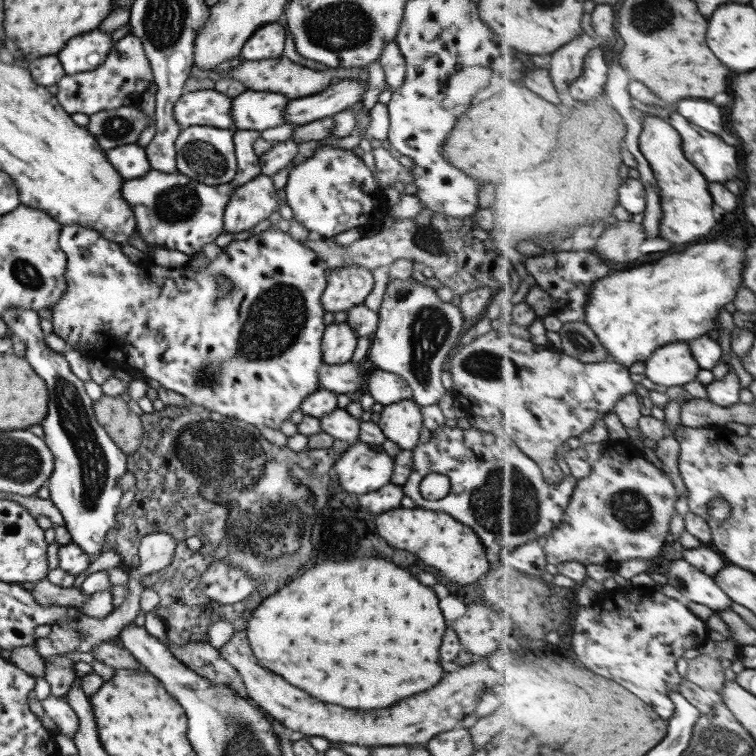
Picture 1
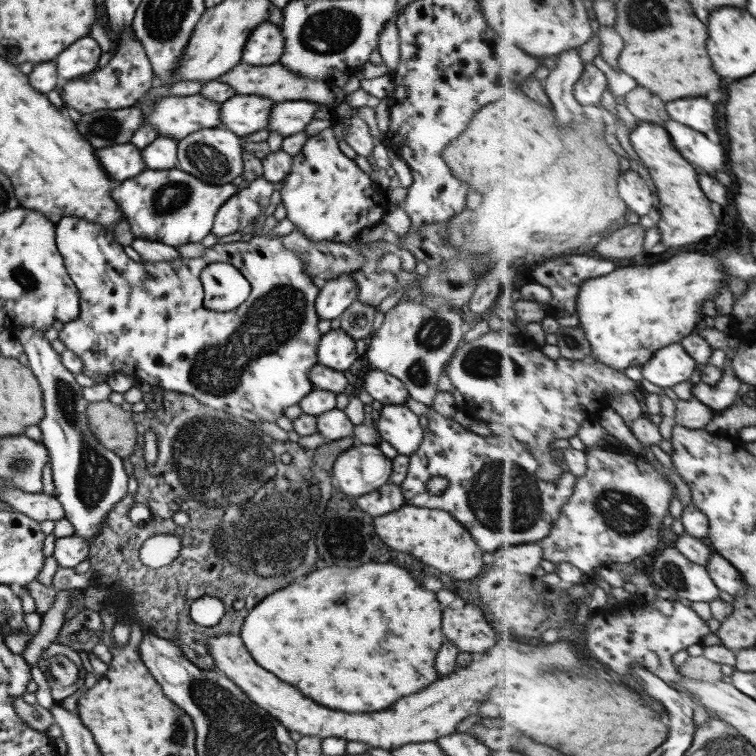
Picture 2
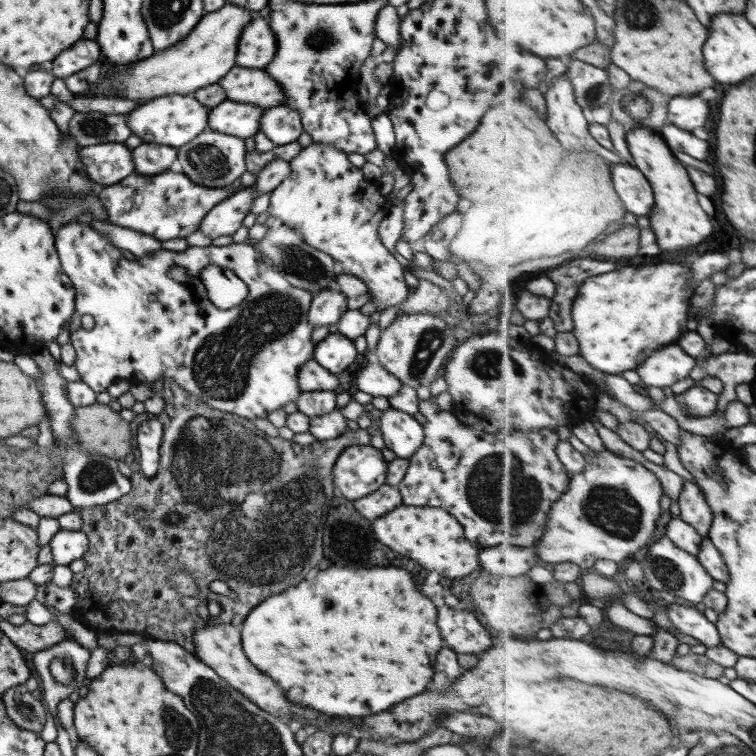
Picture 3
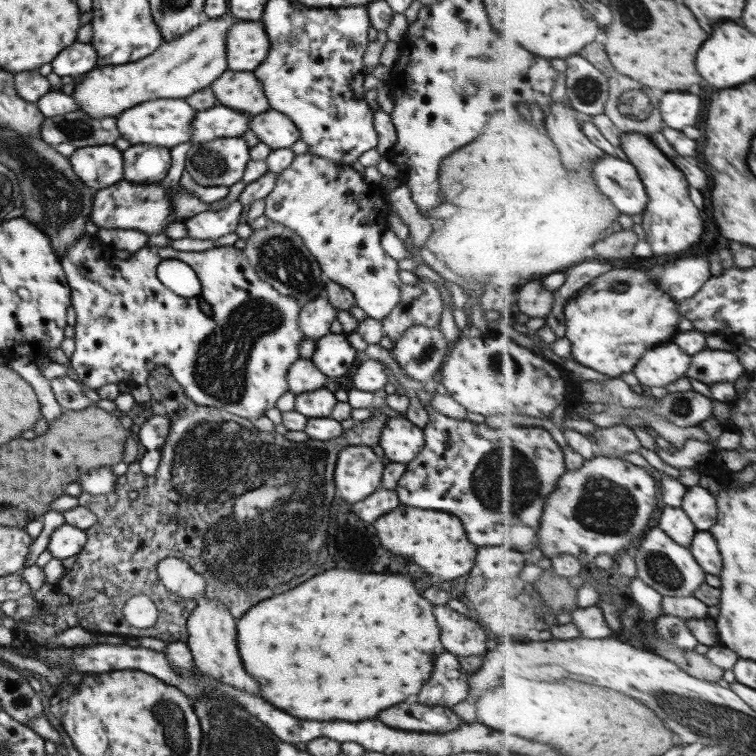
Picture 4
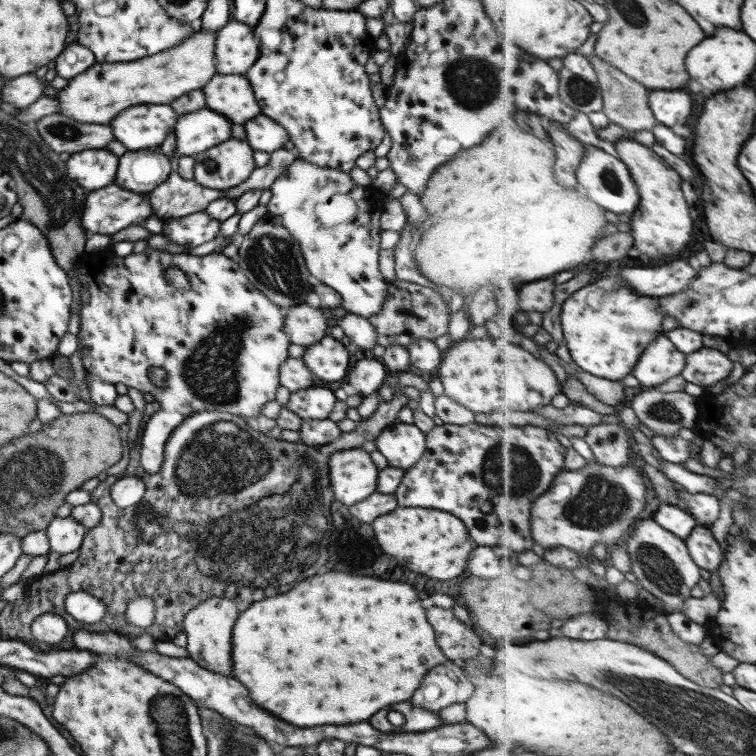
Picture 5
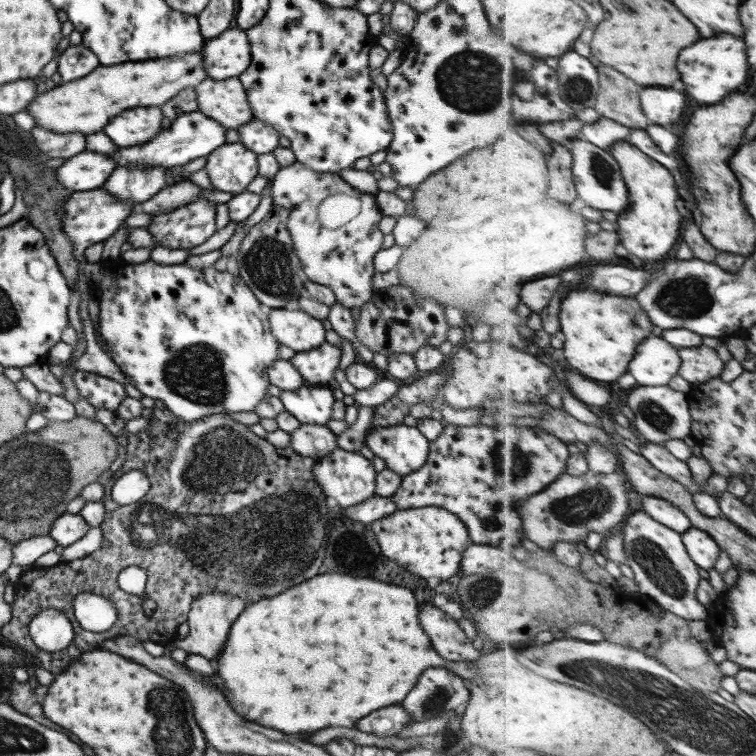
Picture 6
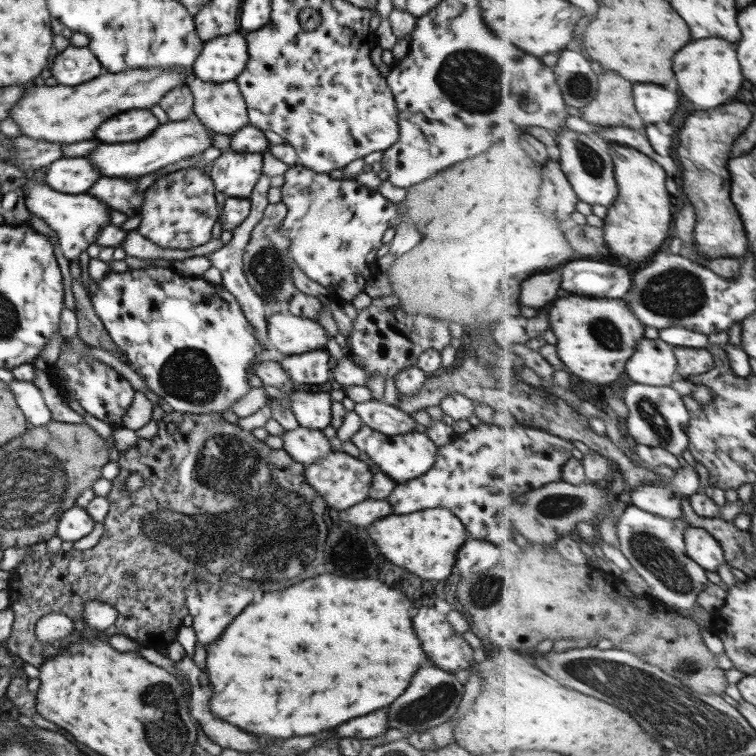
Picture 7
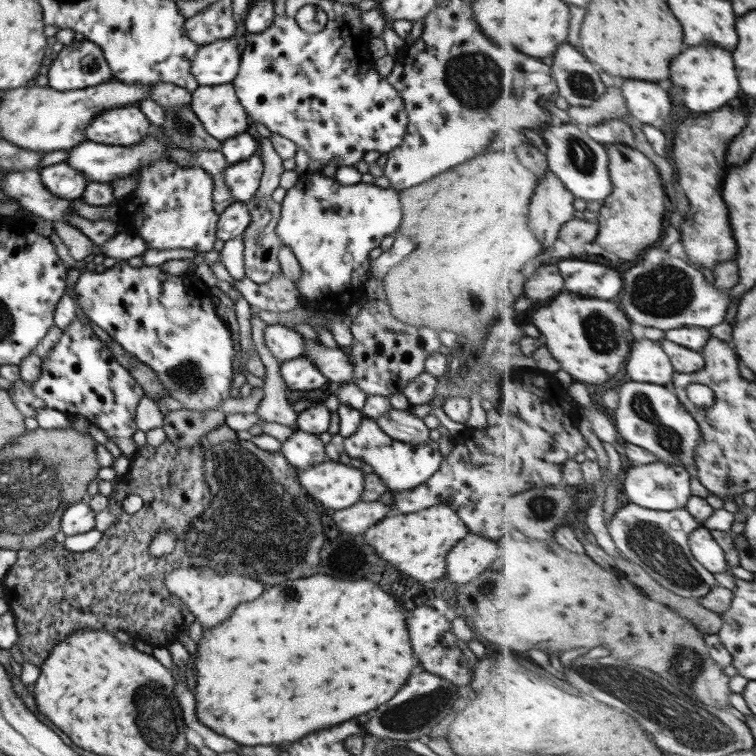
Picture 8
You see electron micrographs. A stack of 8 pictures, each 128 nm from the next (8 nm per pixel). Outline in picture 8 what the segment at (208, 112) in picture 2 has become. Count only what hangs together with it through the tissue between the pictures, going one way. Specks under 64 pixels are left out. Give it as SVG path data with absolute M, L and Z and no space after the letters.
M133 105L101 110L85 128L85 141L129 146L143 139L152 124Z

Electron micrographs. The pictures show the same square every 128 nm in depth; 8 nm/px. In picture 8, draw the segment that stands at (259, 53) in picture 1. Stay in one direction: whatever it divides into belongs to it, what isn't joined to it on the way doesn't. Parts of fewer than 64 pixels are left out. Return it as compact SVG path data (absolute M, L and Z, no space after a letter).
M225 38L198 47L189 72L198 86L230 83L239 70L241 44Z

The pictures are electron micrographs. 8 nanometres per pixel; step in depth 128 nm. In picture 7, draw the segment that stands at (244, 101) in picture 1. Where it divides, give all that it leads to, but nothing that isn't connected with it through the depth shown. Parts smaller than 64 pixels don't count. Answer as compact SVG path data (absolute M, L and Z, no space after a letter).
M194 116L185 120L167 121L158 124L149 136L140 141L130 143L99 143L91 149L85 158L89 158L90 164L100 177L132 179L153 173L171 163L189 158L201 153L211 146L213 132L205 128L201 121Z

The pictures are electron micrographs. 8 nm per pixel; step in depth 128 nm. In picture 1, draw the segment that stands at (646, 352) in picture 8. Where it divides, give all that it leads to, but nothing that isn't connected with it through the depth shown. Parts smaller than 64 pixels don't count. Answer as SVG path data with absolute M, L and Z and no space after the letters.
M671 343L657 349L645 363L645 376L658 385L683 386L698 380L700 363L689 343Z

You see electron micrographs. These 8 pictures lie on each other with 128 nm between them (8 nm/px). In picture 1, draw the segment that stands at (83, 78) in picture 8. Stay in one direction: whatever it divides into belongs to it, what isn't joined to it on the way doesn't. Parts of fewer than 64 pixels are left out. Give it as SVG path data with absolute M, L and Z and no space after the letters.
M99 28L71 38L57 54L64 74L77 74L97 68L111 48L111 36Z

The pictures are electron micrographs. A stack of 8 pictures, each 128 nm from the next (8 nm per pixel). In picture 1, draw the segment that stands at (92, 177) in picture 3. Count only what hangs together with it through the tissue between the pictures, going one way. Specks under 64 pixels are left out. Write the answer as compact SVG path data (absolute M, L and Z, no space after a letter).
M136 143L115 146L105 156L123 181L140 178L150 170L144 148Z

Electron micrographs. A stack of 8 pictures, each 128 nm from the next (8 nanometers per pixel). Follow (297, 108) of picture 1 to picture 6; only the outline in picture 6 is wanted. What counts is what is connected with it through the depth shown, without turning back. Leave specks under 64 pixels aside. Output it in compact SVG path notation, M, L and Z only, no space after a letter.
M252 118L237 129L239 132L238 141L256 155L271 152L278 146L279 134L269 125L258 121L257 118Z

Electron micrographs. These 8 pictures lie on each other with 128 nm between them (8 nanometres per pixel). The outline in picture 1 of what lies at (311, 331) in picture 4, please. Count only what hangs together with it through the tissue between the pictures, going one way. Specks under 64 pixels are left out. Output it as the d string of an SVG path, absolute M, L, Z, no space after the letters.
M341 266L328 271L327 282L320 297L323 312L345 312L363 304L373 288L369 269L361 266Z

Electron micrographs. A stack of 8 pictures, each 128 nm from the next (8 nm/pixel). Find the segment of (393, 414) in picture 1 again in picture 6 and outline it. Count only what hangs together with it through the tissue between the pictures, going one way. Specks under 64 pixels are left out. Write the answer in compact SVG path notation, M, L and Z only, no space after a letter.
M404 424L373 427L364 434L363 443L374 456L381 458L385 468L391 470L400 477L411 474L425 464L425 458L429 452L430 442L413 426Z

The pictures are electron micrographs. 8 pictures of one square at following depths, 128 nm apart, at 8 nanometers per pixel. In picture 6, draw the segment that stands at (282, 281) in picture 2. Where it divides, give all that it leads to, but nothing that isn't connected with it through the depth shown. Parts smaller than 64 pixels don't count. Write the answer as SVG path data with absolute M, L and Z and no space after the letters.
M150 259L141 263L116 262L112 269L115 282L101 282L101 288L95 289L97 311L90 315L90 320L96 321L97 332L107 345L103 352L109 355L111 361L121 369L128 384L133 385L135 395L153 398L161 408L172 412L177 420L194 421L210 414L251 412L257 403L267 395L269 378L265 369L278 358L278 347L275 336L271 334L267 316L259 310L259 302L253 297L253 292L245 286L238 274L229 274L226 270L218 271L212 266L204 269L191 268L185 262L171 265L157 264Z

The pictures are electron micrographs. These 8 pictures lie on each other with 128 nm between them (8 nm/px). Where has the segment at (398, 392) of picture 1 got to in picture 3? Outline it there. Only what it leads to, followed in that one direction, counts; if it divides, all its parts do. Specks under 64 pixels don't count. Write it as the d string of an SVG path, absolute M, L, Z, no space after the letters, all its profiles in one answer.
M372 359L363 365L355 376L357 391L364 392L372 397L383 396L387 400L395 391L399 391L402 385L395 376Z

